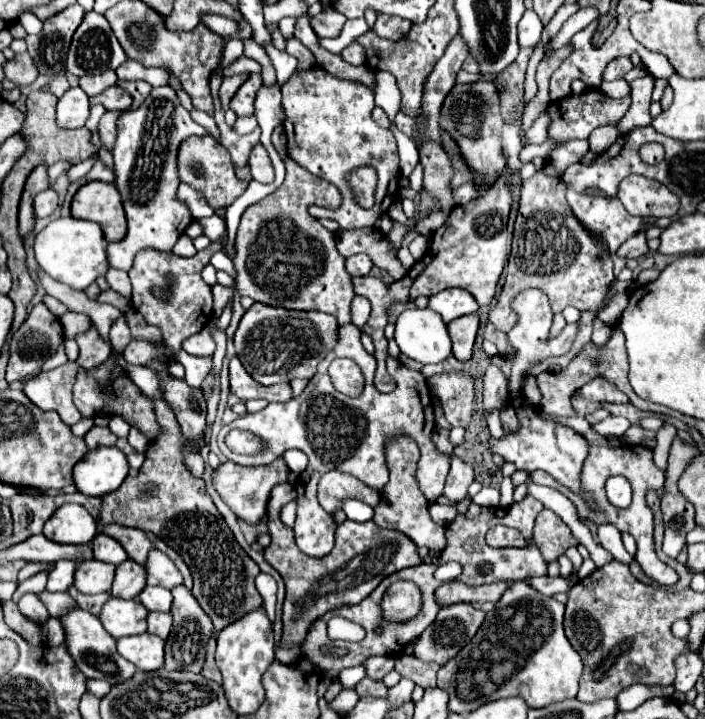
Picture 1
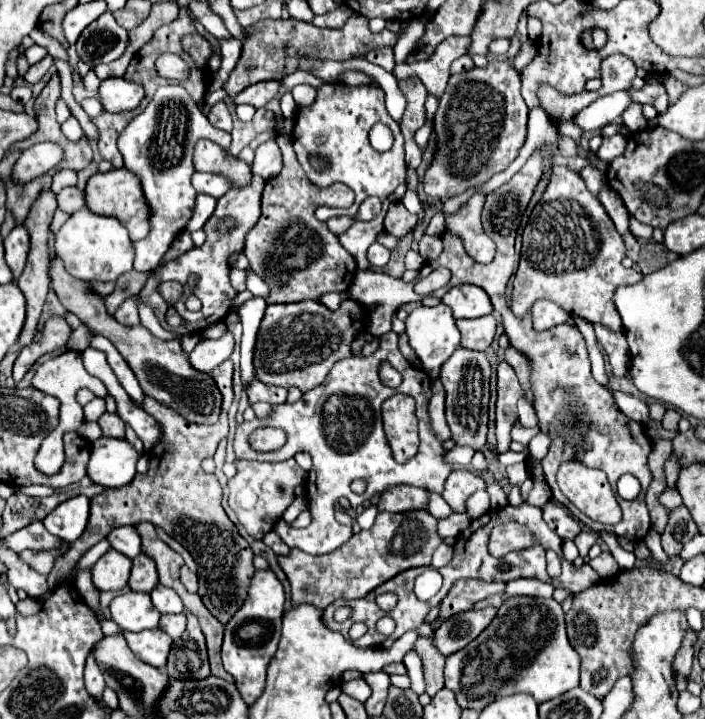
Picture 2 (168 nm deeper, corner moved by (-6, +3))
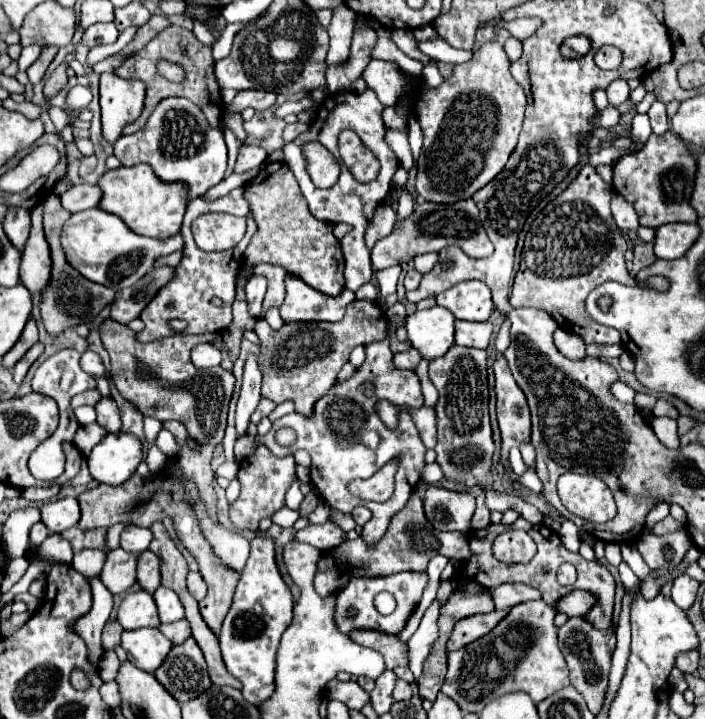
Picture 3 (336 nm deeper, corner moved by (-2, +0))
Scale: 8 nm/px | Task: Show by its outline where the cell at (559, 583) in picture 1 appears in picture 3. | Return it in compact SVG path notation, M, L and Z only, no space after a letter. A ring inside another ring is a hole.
M505 583L491 590L493 593L493 603L495 609L505 609L505 607L515 607L519 603L539 599L539 591L535 587L523 585L523 583Z

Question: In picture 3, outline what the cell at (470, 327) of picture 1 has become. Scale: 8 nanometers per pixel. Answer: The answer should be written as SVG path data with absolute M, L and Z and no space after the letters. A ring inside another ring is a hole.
M457 321L455 323L455 343L461 347L487 349L487 345L491 341L491 331L493 331L491 321L485 321L485 323Z

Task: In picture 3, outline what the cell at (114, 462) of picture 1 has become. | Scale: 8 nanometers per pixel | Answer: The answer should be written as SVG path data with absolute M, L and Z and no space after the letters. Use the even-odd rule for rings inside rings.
M133 433L107 435L89 455L89 471L99 483L127 481L143 461L143 443Z

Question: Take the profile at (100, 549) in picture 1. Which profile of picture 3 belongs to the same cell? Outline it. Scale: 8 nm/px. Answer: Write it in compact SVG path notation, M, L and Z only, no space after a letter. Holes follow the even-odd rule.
M129 525L123 533L121 533L121 547L129 553L143 553L149 543L153 539L151 529L143 529L137 525Z

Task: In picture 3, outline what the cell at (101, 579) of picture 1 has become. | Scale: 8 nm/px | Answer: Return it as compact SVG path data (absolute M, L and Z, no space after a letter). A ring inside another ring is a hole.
M121 547L113 549L107 555L101 581L113 595L127 591L137 581L137 555L123 551Z

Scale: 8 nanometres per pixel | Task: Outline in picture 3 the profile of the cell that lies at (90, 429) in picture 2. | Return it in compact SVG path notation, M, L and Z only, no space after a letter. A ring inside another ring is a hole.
M89 423L89 425L83 425L79 427L77 435L75 435L75 447L85 455L89 457L91 449L107 435L107 429L103 429L99 423Z

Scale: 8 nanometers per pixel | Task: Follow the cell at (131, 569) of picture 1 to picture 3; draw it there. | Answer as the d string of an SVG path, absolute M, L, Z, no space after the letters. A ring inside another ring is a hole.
M143 551L139 555L139 563L137 563L137 583L145 591L149 591L149 593L155 593L155 589L161 585L159 557L153 551Z

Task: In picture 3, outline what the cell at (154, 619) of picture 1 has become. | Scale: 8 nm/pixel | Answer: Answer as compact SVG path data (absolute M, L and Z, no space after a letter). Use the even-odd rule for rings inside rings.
M177 621L177 623L171 623L171 625L159 625L159 631L169 637L175 645L181 645L185 643L185 639L191 637L191 627L187 625L187 621Z

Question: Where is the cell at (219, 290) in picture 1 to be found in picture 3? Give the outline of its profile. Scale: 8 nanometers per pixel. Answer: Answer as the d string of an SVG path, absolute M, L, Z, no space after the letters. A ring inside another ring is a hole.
M285 163L265 165L249 185L243 185L243 197L257 223L257 233L245 251L245 265L257 265L263 261L279 263L285 269L291 269L291 273L299 273L299 277L303 277L313 289L331 297L345 289L345 263L341 245L333 237L333 225L311 215L307 201L303 201L303 195L299 193L297 179Z

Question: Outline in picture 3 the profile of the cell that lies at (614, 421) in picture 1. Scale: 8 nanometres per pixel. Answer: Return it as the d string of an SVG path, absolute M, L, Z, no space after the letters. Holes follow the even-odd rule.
M527 469L527 471L525 471L525 475L519 479L519 483L521 483L521 485L525 485L527 489L535 491L535 493L541 493L541 489L543 489L543 483L539 481L537 473L533 473L531 469Z

